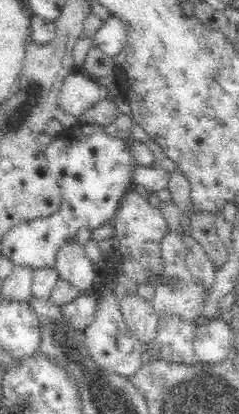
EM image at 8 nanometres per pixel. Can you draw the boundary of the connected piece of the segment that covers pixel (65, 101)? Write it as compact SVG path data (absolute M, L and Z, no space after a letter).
M75 70L65 77L58 104L68 114L77 117L104 97L104 90L96 78Z

